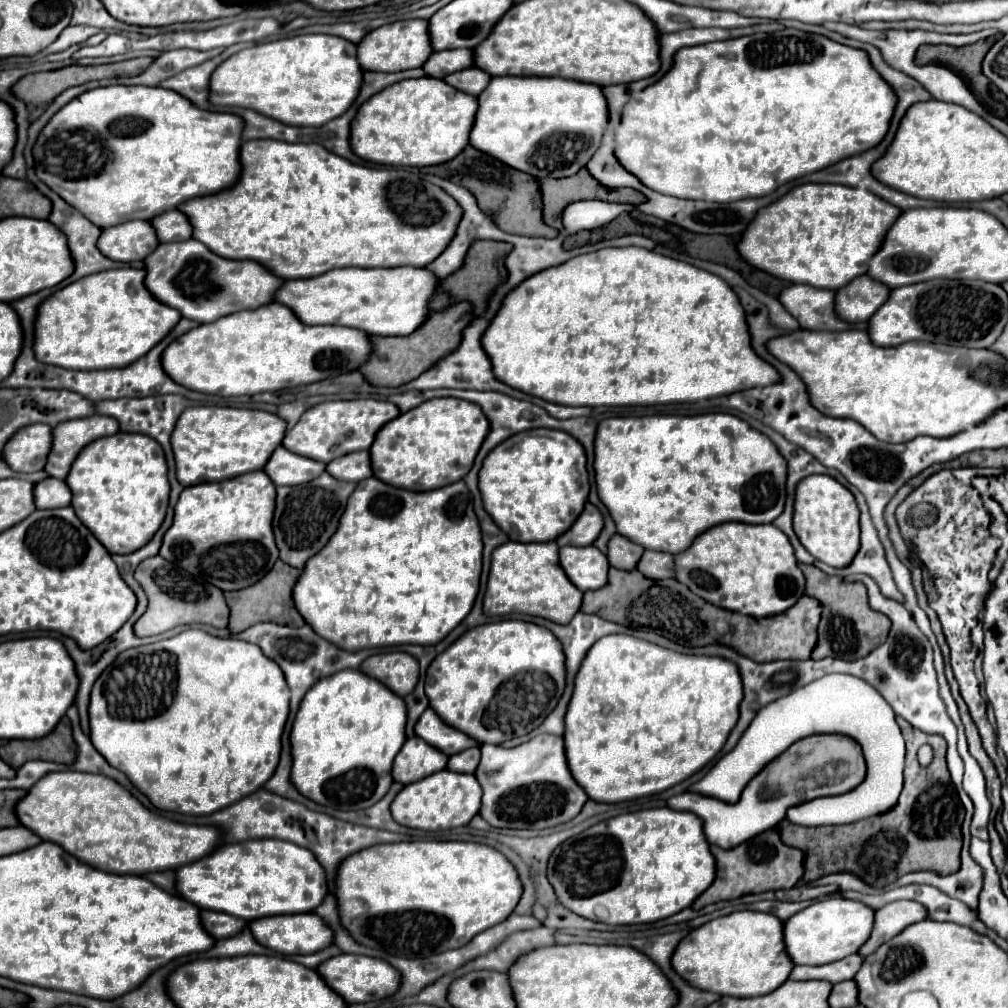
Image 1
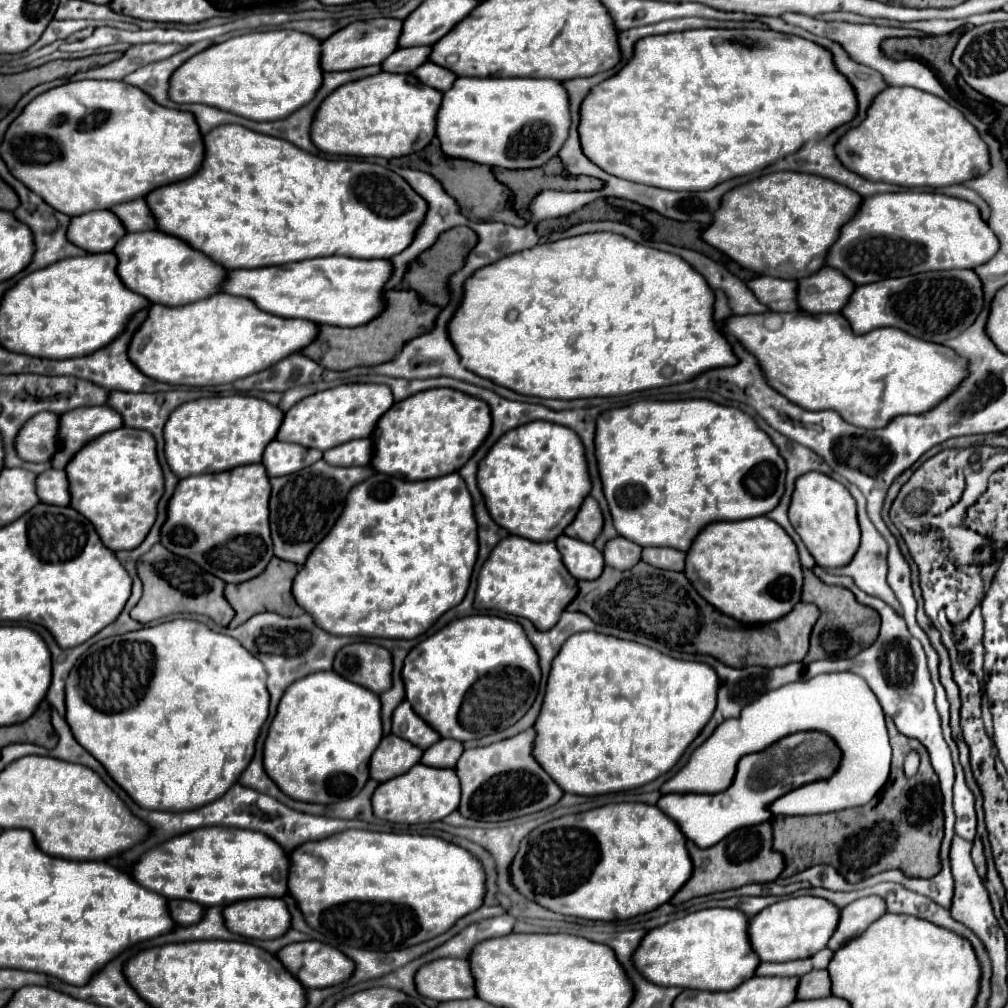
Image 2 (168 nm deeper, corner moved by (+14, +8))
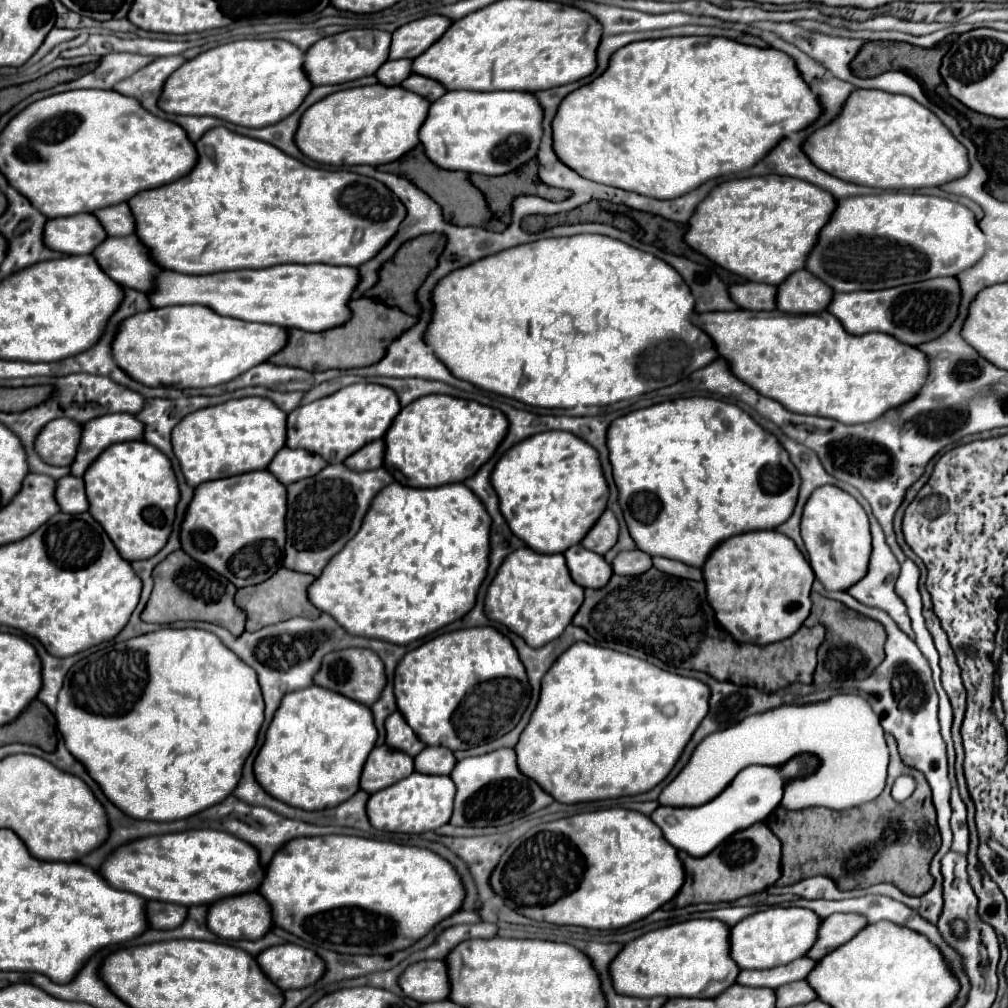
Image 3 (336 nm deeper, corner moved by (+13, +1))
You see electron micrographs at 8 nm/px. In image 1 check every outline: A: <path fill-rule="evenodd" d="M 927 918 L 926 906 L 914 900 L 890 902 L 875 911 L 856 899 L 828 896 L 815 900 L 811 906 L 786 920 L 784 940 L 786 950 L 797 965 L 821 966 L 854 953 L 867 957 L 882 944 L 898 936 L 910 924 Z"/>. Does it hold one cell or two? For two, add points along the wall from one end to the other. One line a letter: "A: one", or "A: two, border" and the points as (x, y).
A: two, border (875, 911), (873, 913), (871, 932), (859, 948), (859, 952)

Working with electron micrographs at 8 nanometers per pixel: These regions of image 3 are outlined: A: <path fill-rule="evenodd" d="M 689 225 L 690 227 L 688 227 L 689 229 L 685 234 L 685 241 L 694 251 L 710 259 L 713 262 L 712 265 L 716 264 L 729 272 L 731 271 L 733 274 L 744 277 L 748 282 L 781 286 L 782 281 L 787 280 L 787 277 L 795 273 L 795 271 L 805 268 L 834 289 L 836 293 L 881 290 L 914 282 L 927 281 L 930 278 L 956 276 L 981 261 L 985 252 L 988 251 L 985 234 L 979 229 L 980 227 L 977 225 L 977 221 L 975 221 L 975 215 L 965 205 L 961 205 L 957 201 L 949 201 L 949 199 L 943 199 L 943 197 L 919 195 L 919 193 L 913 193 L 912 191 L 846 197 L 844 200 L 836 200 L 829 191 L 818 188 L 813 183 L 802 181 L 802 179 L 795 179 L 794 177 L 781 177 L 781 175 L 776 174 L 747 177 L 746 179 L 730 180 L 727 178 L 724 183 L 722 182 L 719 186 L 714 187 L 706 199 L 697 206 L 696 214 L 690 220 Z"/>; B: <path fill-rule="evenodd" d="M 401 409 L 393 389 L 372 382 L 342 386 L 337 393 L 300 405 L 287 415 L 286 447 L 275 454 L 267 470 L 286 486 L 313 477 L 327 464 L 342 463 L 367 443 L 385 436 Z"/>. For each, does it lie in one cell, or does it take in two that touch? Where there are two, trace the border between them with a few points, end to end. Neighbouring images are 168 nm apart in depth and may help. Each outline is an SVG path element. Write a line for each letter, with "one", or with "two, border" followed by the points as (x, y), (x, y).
A: two, border (837, 200), (836, 207), (822, 227), (817, 242), (806, 258), (804, 267)
B: two, border (286, 446), (304, 448), (315, 452), (328, 463)

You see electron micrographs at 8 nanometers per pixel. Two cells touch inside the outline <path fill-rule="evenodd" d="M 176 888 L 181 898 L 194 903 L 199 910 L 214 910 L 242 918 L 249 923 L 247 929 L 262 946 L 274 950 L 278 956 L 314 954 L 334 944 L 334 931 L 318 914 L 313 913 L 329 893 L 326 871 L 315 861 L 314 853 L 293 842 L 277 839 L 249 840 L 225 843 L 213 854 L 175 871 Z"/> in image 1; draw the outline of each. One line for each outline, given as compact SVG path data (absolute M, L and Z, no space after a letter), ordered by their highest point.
M277 839L249 840L240 843L225 843L213 854L175 871L176 888L181 898L194 903L199 910L214 910L253 922L260 918L281 917L284 914L310 913L324 902L329 893L326 871L315 861L314 853L293 842Z
M313 912L302 914L284 914L281 917L260 918L249 922L247 929L262 946L274 950L278 956L314 954L334 944L334 931L322 918Z

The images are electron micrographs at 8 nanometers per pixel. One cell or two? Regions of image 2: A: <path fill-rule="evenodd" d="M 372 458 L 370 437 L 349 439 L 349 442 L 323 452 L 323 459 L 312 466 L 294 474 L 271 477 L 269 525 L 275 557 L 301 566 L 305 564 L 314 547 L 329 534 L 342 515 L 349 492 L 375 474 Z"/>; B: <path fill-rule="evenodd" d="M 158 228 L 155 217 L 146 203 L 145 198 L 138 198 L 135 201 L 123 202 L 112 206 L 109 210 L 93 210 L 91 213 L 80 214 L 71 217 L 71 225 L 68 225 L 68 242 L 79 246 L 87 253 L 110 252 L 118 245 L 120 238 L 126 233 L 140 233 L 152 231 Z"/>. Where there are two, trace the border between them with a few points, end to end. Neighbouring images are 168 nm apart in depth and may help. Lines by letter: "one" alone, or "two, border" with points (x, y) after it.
A: two, border (323, 458), (330, 464), (341, 466), (370, 465)
B: two, border (111, 209), (120, 221), (127, 232)

